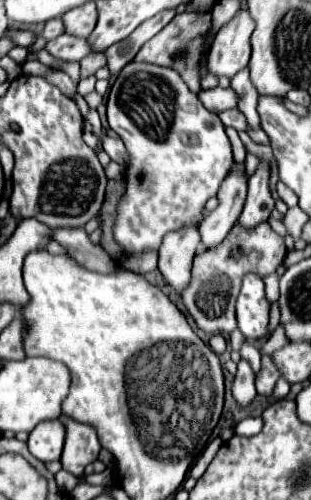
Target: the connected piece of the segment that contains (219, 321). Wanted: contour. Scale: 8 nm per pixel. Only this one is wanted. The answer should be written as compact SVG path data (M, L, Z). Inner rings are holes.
M259 223L251 229L233 227L233 231L227 235L227 239L223 239L223 243L219 243L219 247L213 247L211 251L199 251L193 259L191 283L187 285L187 291L183 291L183 303L195 319L197 327L209 335L229 335L237 327L235 301L243 275L257 273L261 279L265 279L283 263L285 255L285 241L269 227L269 223Z

